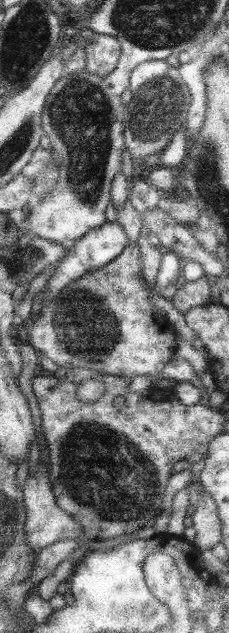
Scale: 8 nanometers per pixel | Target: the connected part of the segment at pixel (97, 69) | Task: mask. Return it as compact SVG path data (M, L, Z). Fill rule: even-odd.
M93 34L85 48L85 73L105 77L116 68L120 56L119 42L111 36Z

